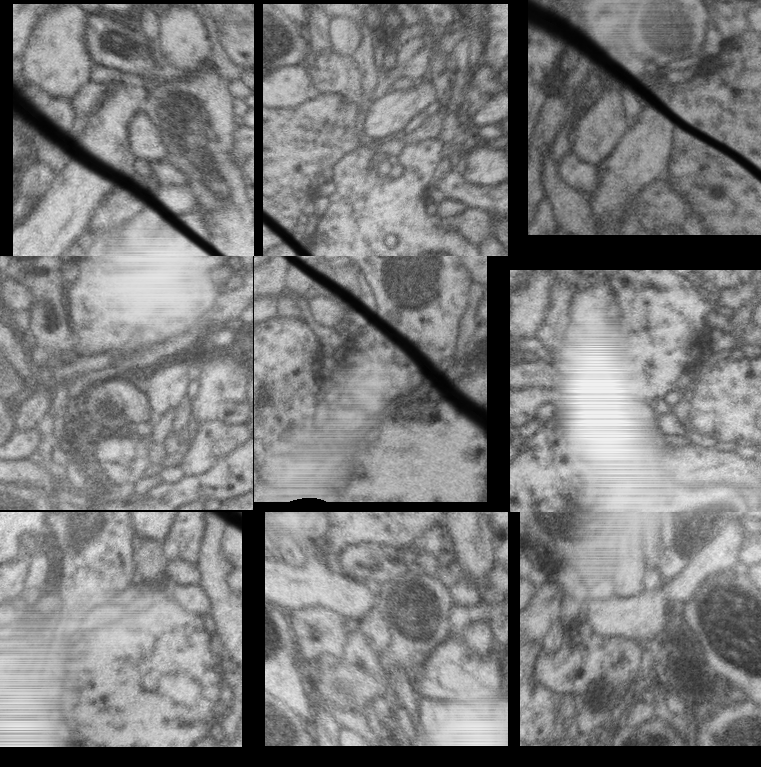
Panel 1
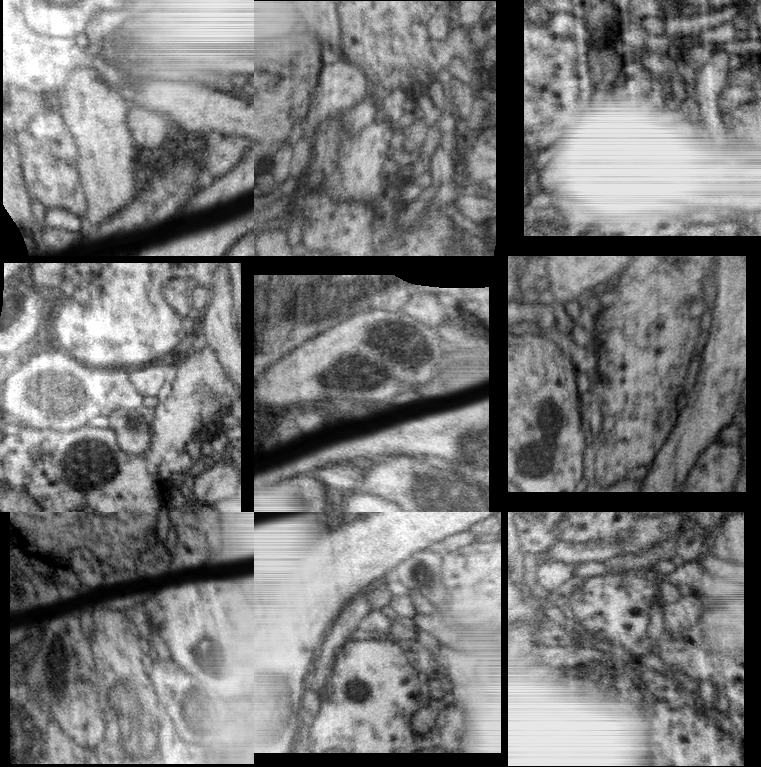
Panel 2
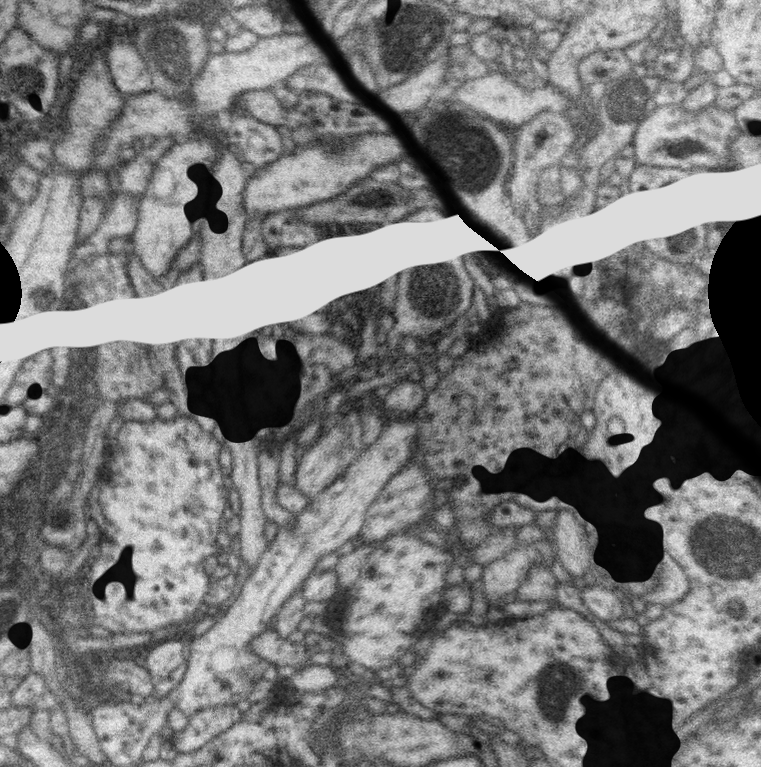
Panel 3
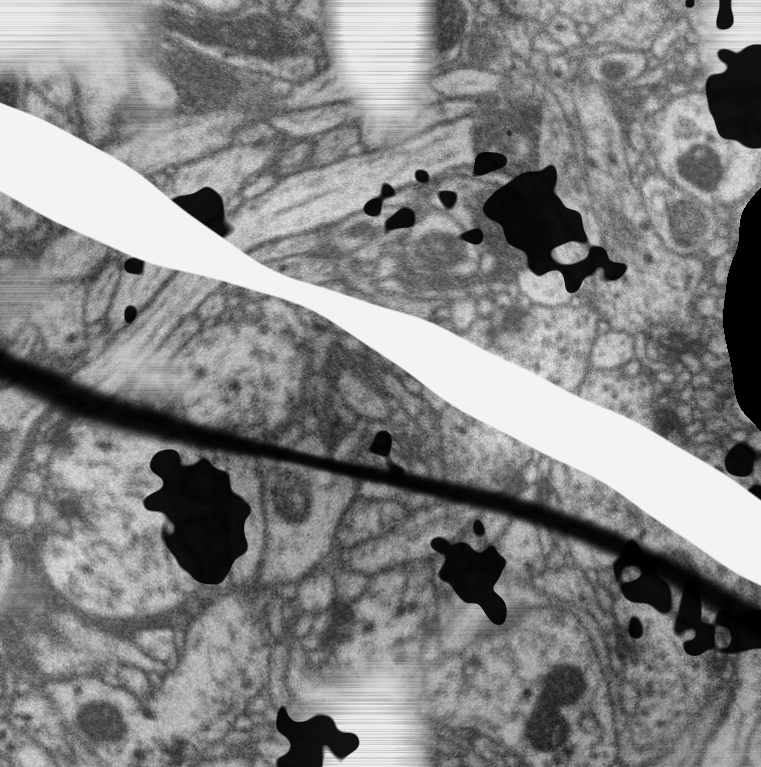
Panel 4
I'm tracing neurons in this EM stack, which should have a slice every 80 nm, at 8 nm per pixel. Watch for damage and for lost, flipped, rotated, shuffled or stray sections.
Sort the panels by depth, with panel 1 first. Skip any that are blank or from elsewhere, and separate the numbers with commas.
1, 3, 4, 2

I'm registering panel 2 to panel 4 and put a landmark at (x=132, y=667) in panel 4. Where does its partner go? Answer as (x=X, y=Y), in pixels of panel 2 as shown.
(x=122, y=408)

